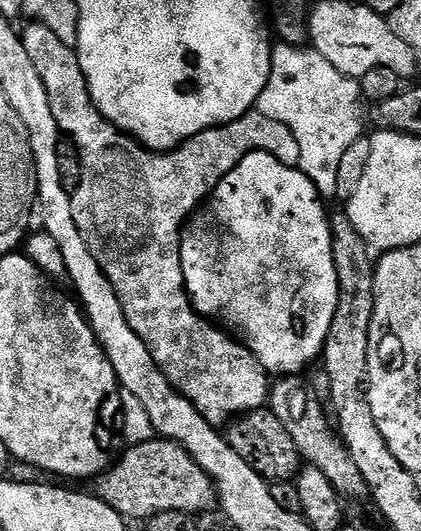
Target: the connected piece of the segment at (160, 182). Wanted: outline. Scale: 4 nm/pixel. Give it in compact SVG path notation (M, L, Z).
M33 21L28 25L26 31L20 32L27 57L31 57L39 77L43 77L43 89L47 89L47 101L51 101L51 113L55 113L58 132L73 140L81 154L83 177L79 189L71 192L75 225L79 225L79 233L83 241L87 241L91 257L99 261L99 269L107 281L111 281L111 289L115 289L115 297L119 297L119 305L123 305L131 329L135 329L148 345L151 357L155 357L155 365L165 374L167 381L212 427L224 428L247 411L262 410L269 397L271 376L242 343L202 317L193 306L185 288L181 264L181 233L187 220L212 195L219 181L223 181L223 177L227 177L227 173L231 173L249 151L266 151L283 165L300 168L299 141L295 141L295 133L291 133L287 125L279 125L279 121L271 121L271 117L254 109L227 125L212 127L191 137L174 151L149 151L101 116L89 95L76 50L63 45L63 41L59 41L59 37L55 37L55 33L42 23Z

